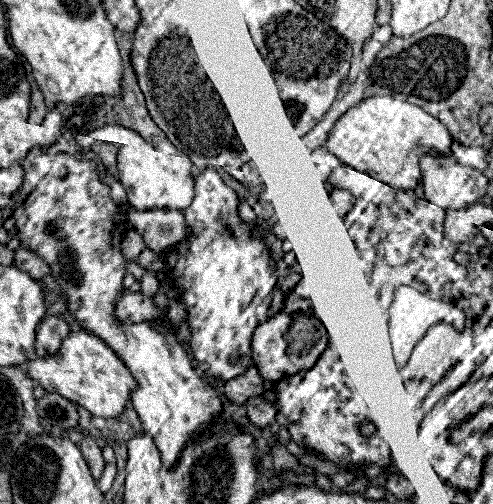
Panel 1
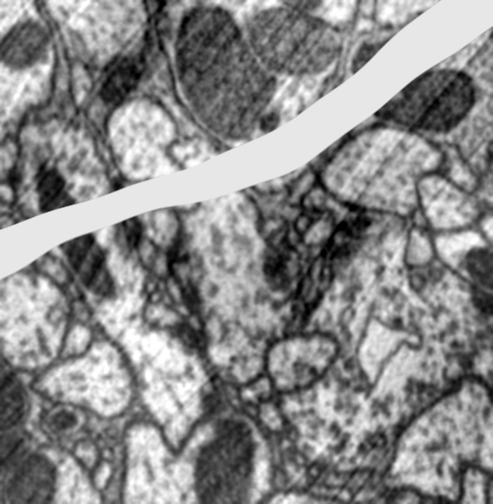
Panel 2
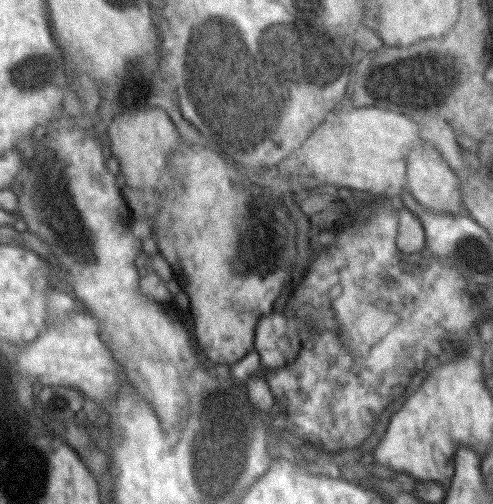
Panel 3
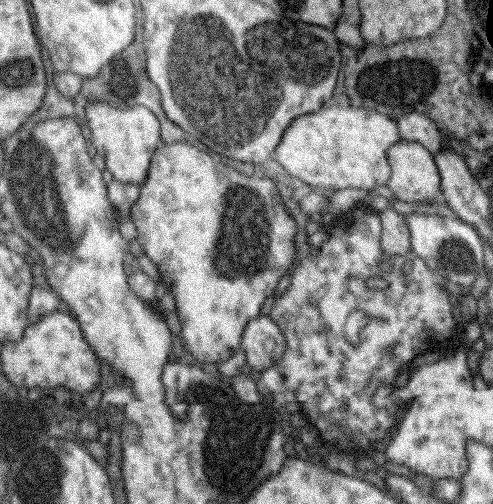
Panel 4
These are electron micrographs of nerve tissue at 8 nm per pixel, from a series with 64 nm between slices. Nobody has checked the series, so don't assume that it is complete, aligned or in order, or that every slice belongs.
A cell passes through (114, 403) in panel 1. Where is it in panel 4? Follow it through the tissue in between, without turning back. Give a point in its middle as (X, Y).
(52, 354)

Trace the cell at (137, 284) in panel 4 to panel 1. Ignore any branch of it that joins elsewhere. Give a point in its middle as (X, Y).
(135, 307)

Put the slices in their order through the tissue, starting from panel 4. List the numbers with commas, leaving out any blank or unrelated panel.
4, 3, 2, 1

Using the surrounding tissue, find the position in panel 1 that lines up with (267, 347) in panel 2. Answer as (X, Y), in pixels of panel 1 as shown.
(252, 333)

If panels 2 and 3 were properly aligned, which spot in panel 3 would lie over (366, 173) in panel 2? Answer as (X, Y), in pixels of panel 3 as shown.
(356, 154)

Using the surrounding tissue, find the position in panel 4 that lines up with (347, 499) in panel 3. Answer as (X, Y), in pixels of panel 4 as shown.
(361, 498)

